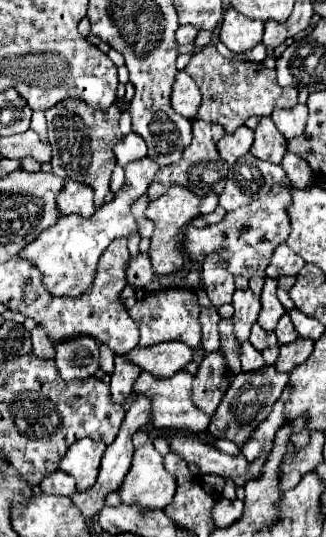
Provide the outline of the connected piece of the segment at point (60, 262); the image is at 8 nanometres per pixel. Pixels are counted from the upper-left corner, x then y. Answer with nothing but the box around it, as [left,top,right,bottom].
[19,157,159,297]

